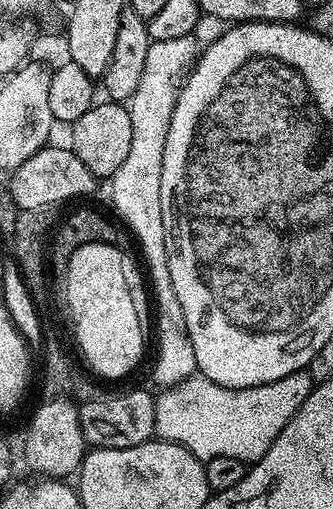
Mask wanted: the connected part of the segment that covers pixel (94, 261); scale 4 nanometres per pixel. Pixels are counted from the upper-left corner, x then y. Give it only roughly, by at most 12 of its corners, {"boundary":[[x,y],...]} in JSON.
{"boundary":[[78,246],[62,280],[75,347],[120,380],[144,328],[120,248]]}

